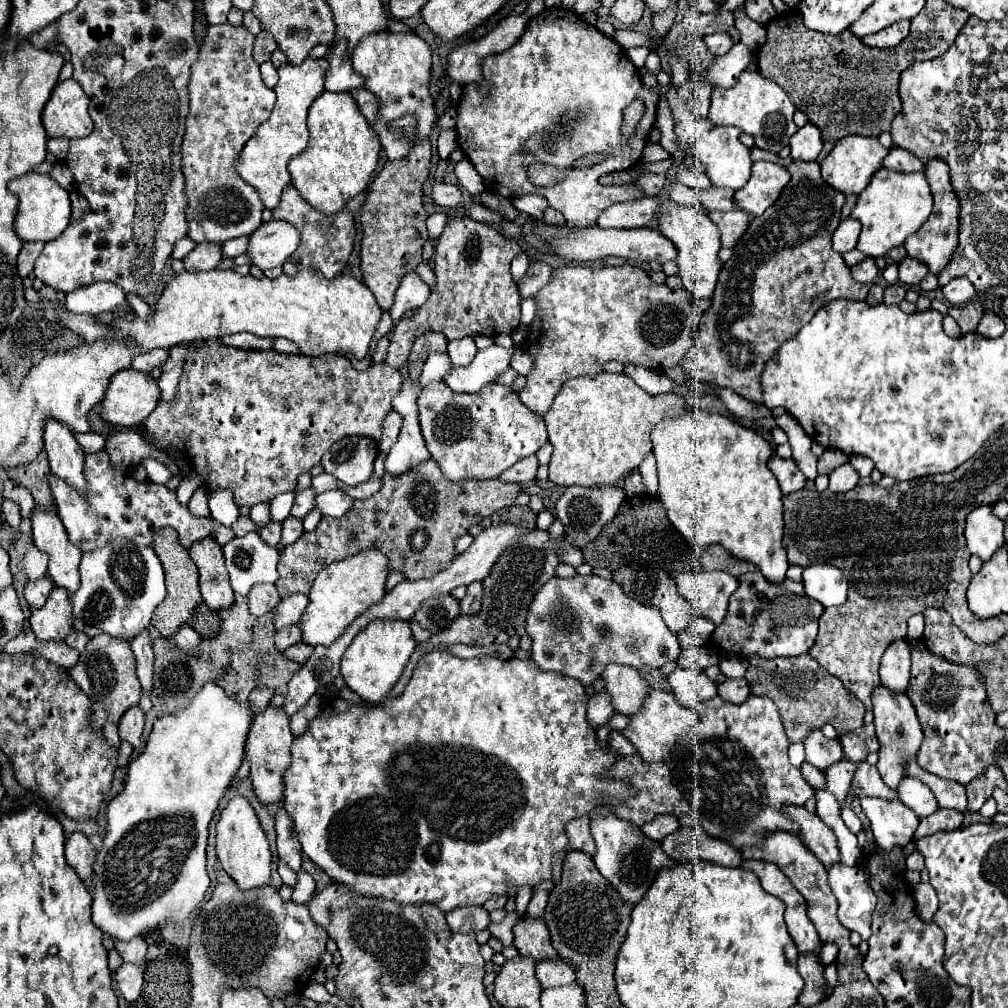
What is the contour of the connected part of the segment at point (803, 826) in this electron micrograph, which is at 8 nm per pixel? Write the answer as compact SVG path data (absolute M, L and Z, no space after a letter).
M785 806L785 814L791 820L797 820L801 842L825 864L825 868L831 868L833 864L841 862L837 836L817 814L807 812L805 808L789 808L789 806Z

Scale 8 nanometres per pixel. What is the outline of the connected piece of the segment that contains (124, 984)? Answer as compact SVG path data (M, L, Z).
M121 964L115 972L115 980L125 1000L135 1002L141 996L141 988L143 988L143 966Z

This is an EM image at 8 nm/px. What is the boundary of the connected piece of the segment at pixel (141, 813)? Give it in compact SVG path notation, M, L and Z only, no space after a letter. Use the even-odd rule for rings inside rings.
M207 682L185 710L155 722L145 750L127 766L125 788L105 808L107 832L93 864L93 924L101 932L127 942L165 924L183 922L205 898L209 888L205 870L207 826L241 766L251 722L253 712L249 704L239 704L213 682Z

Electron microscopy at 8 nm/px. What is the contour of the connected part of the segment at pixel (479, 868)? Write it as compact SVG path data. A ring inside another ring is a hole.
M433 650L425 654L413 670L403 694L389 698L383 706L351 704L343 698L335 698L325 706L311 722L305 734L297 736L291 746L291 764L283 774L285 784L285 810L295 824L295 832L301 842L301 850L327 872L327 876L345 884L349 892L395 900L407 904L437 904L441 912L449 912L459 906L483 906L495 894L507 894L521 886L533 888L541 880L551 880L553 860L559 854L569 852L569 838L565 824L573 818L589 814L603 802L605 796L625 800L637 790L617 778L609 778L607 772L621 758L613 748L601 746L595 728L587 722L587 694L579 680L563 676L561 672L543 672L533 660L519 658L469 658L461 660L447 650Z

